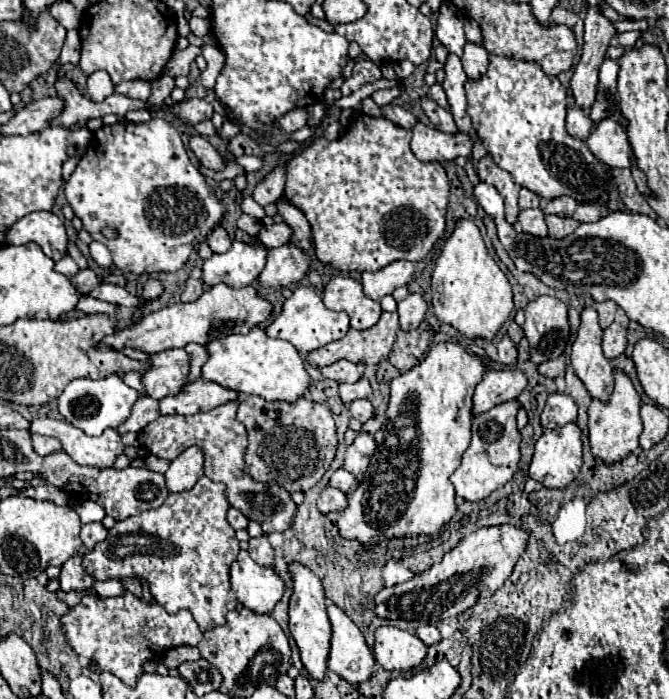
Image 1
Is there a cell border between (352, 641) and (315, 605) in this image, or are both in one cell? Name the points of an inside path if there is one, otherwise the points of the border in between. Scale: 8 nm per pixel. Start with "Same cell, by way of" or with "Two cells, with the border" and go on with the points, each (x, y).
Two cells, with the border (327, 668), (331, 641), (331, 623), (327, 614), (328, 601)

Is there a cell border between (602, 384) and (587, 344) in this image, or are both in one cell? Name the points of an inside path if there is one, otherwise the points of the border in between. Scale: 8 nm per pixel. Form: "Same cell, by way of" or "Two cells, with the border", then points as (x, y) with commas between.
Same cell, by way of (592, 365)

